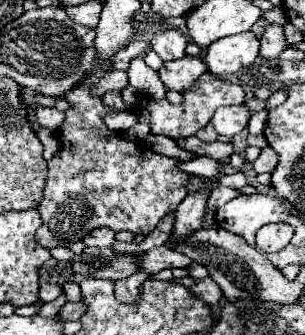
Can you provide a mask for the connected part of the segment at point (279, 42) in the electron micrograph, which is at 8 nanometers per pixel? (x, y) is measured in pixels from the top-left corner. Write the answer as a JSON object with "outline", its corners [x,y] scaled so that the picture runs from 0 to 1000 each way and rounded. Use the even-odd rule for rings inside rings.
{"outline":[[[882,75],[856,110],[849,170],[856,176],[902,176],[902,170],[915,170],[915,158],[934,140],[941,140],[941,122],[928,104],[928,81],[921,75]]]}

